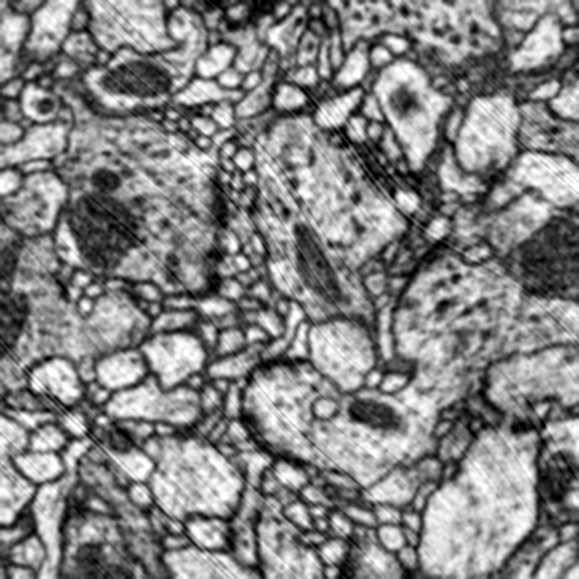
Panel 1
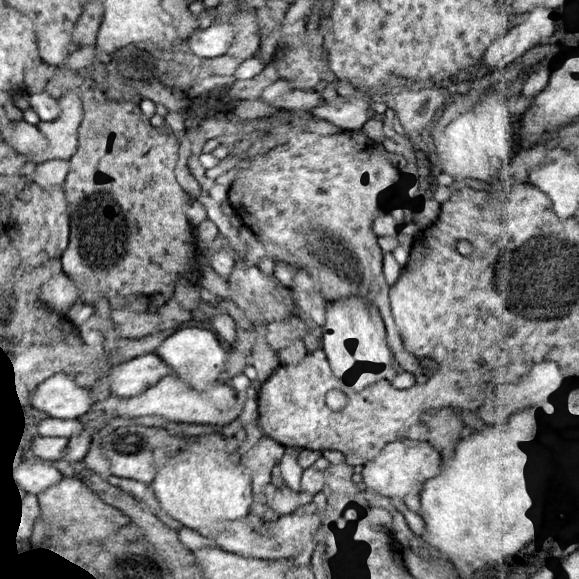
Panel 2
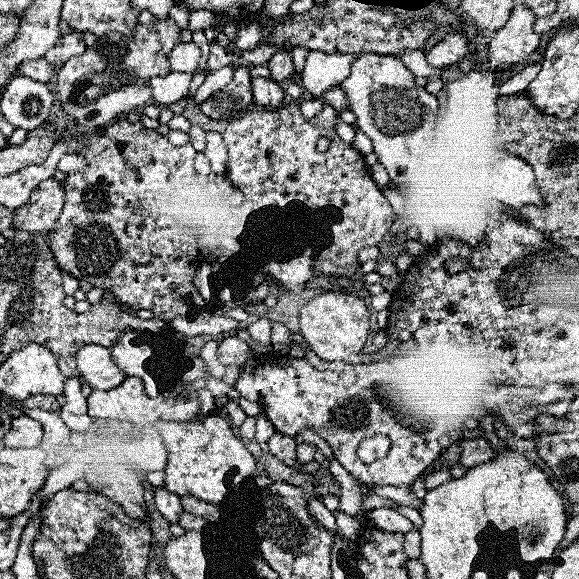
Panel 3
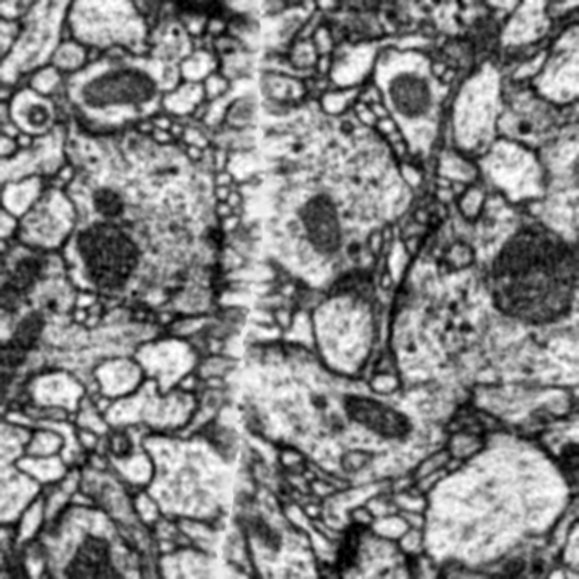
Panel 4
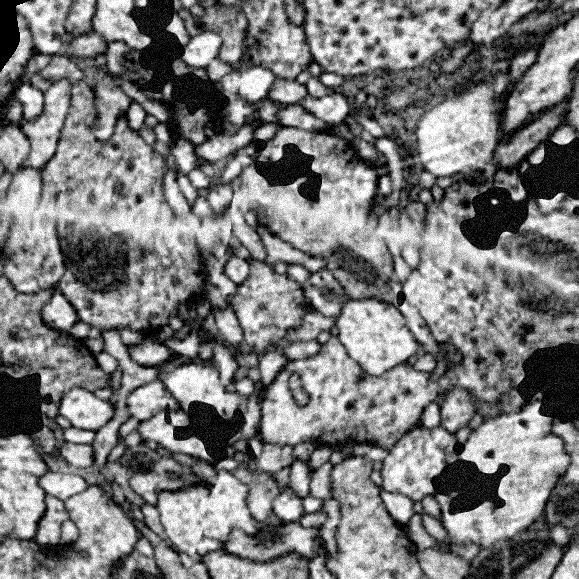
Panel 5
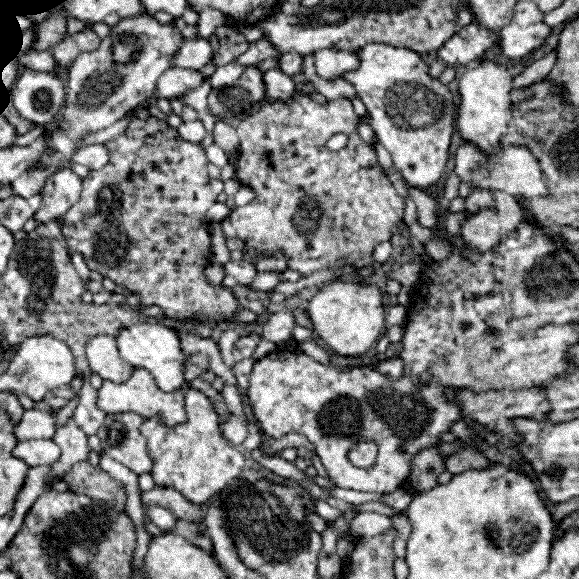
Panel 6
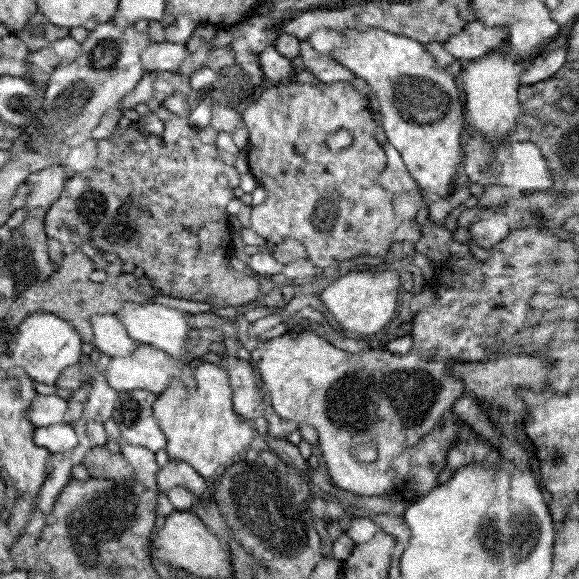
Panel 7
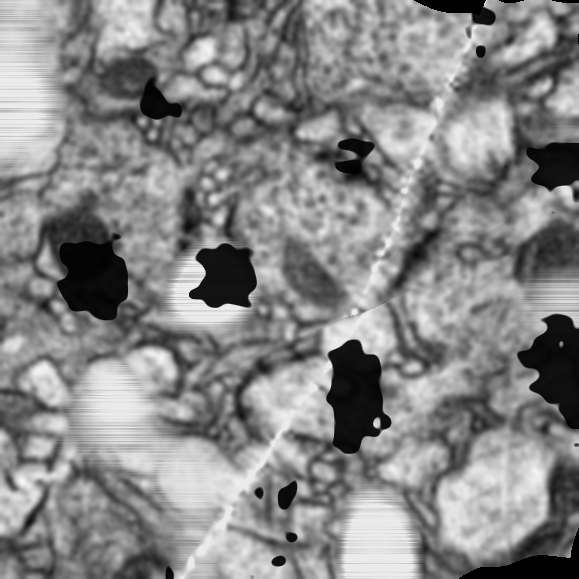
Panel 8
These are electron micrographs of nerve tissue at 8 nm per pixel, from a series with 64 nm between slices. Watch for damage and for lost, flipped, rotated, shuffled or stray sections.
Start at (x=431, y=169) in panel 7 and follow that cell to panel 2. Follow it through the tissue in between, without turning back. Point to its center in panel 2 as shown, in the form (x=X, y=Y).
(x=414, y=109)

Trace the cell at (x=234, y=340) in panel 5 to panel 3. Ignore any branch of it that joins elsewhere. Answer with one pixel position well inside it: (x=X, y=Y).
(x=233, y=351)

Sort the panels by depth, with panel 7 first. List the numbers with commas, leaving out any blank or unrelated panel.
7, 6, 3, 4, 1, 8, 2, 5

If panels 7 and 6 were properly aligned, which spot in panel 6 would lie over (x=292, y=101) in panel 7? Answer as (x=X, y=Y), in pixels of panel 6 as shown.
(x=289, y=114)

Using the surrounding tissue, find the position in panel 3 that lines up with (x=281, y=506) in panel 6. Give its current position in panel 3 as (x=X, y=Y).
(x=294, y=501)

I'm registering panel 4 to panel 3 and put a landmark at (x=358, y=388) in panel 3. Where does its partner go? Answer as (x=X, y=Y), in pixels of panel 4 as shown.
(x=336, y=401)

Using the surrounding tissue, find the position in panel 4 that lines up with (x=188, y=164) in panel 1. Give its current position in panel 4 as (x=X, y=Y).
(x=182, y=184)

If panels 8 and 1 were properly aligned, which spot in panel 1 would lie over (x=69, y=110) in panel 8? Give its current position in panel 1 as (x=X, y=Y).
(x=77, y=101)

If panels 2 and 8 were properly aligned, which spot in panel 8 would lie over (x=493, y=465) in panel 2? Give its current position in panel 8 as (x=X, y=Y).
(x=503, y=456)

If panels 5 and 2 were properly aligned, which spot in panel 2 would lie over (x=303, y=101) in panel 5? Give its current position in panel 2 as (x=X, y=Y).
(x=321, y=111)

